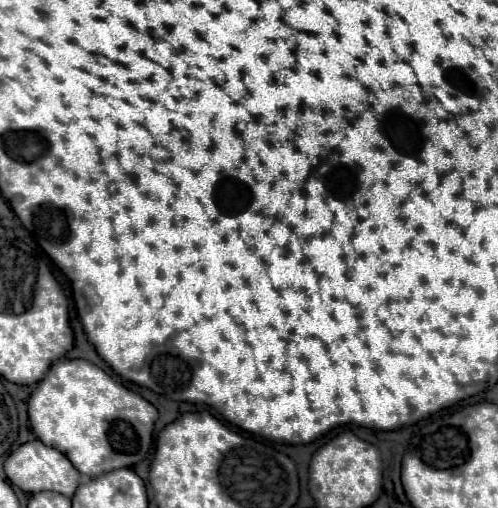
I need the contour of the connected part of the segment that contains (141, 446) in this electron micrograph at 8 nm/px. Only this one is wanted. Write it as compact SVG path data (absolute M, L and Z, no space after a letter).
M62 359L48 369L48 375L32 391L28 417L32 433L44 445L64 451L82 475L98 477L112 469L134 467L148 455L158 411L94 363Z

